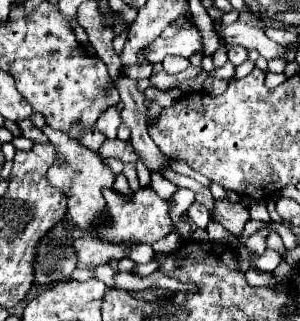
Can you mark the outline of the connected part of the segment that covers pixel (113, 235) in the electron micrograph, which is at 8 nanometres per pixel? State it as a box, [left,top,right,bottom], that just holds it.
[92,187,172,243]

